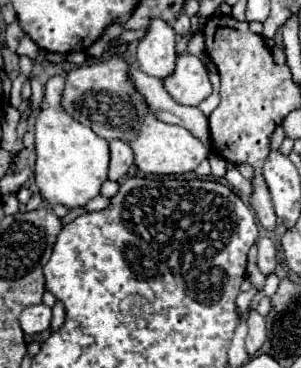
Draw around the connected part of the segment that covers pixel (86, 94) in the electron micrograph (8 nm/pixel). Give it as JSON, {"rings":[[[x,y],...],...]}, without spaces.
{"rings":[[[120,55],[72,69],[66,77],[62,105],[74,119],[88,125],[100,137],[108,141],[124,139],[128,145],[132,145],[136,153],[134,163],[144,173],[188,173],[194,171],[210,153],[210,147],[192,137],[188,129],[180,125],[168,125],[150,113],[148,103],[132,85],[130,65]]]}

